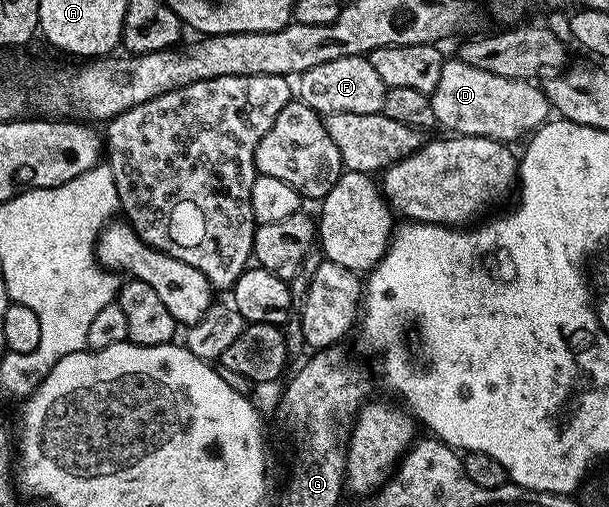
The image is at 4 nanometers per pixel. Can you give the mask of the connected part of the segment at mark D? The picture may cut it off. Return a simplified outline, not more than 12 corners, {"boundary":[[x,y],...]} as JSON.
{"boundary":[[444,60],[436,126],[514,143],[553,110],[538,84]]}

